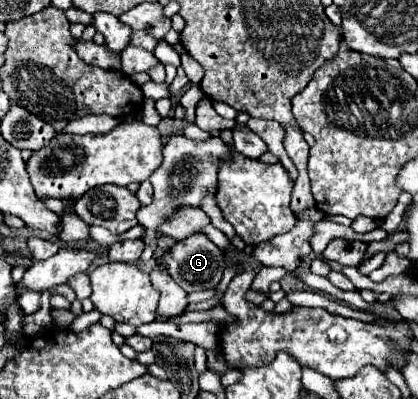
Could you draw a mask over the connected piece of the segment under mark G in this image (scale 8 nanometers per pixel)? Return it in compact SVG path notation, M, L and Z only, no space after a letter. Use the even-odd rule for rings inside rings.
M193 234L177 242L163 258L163 264L185 292L215 288L227 266L225 254L205 234Z

